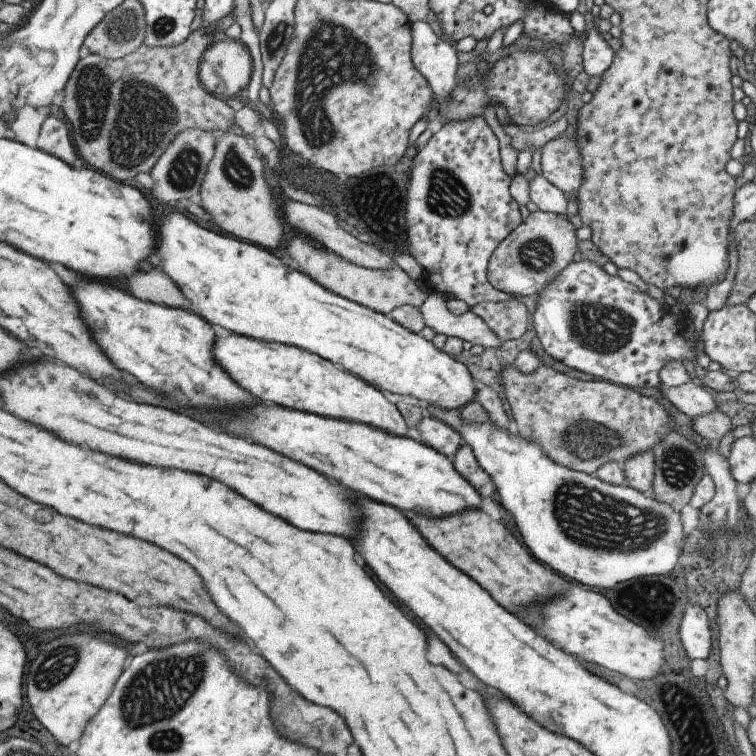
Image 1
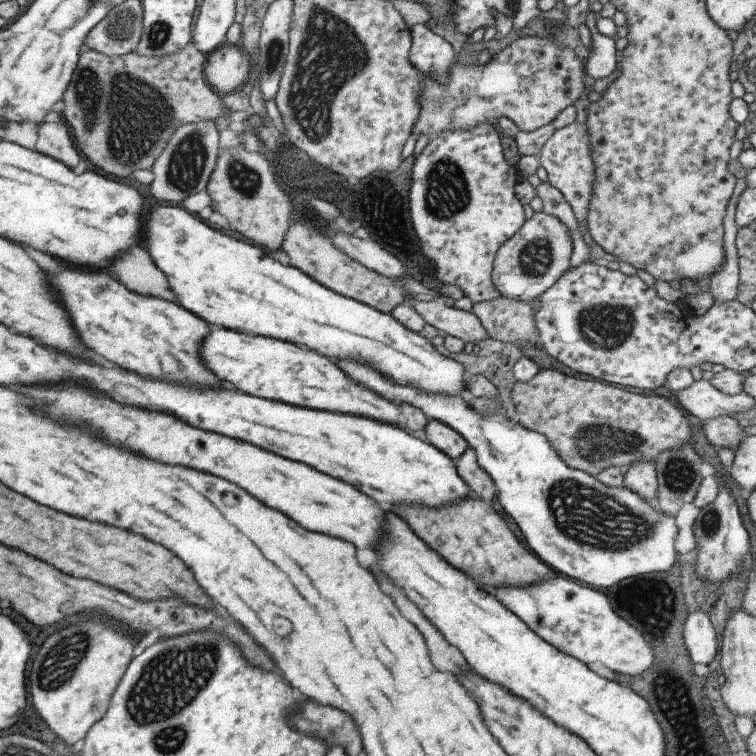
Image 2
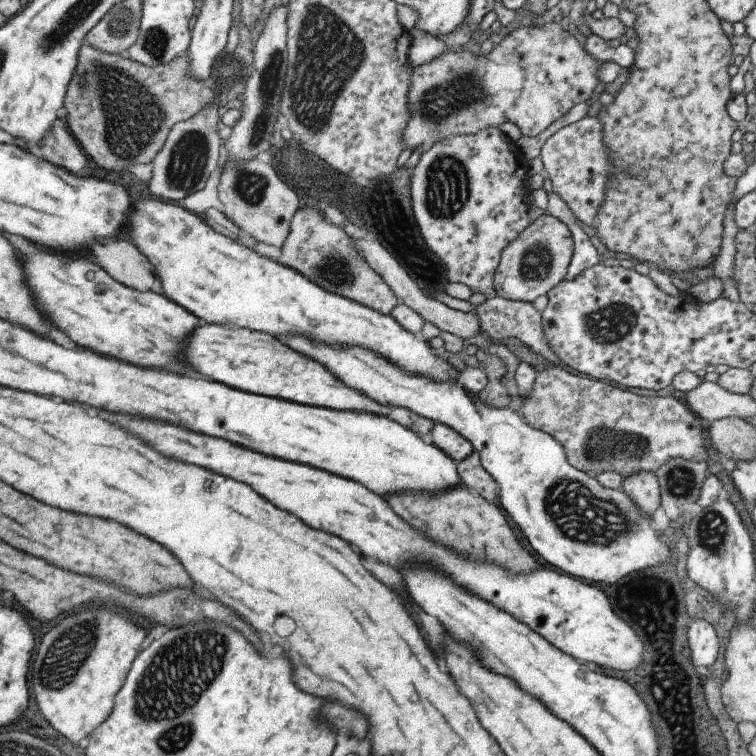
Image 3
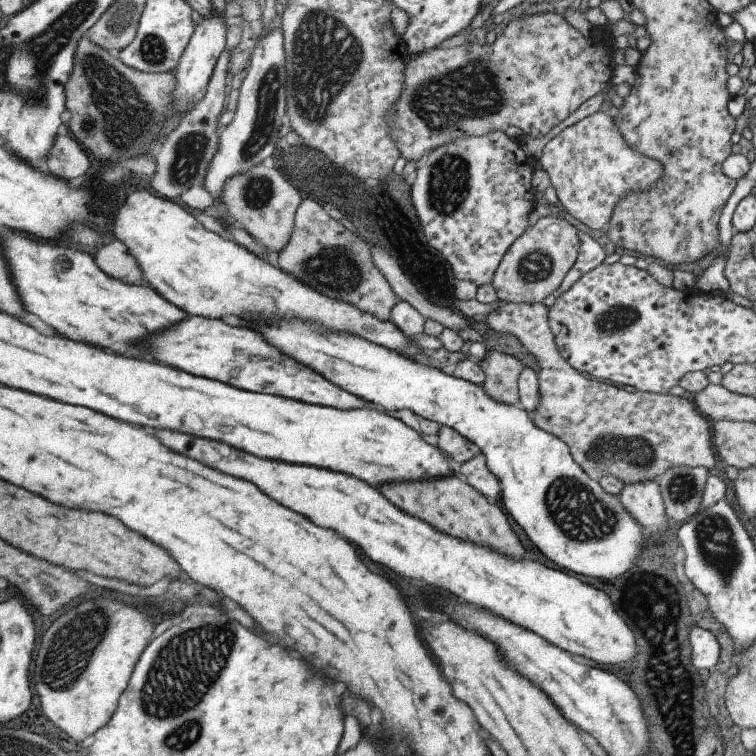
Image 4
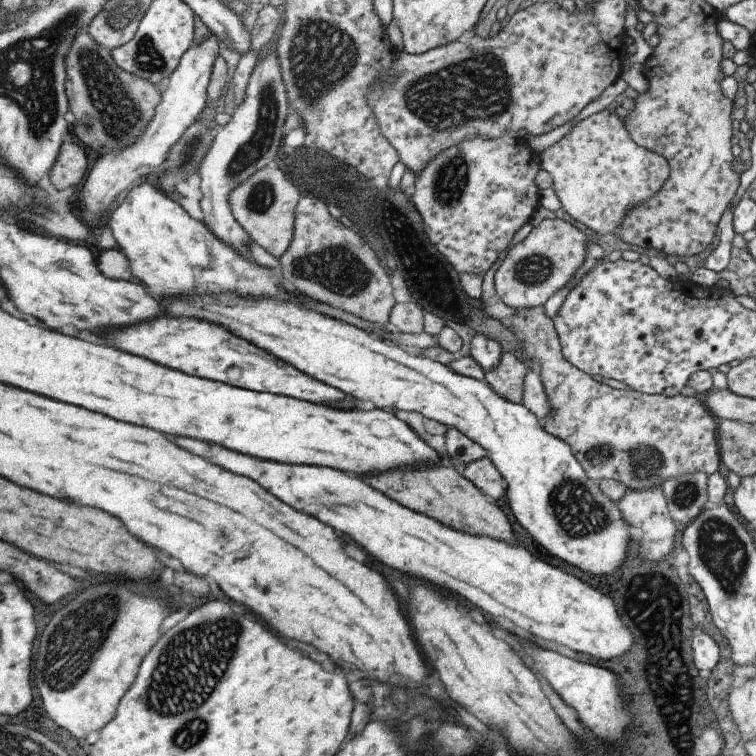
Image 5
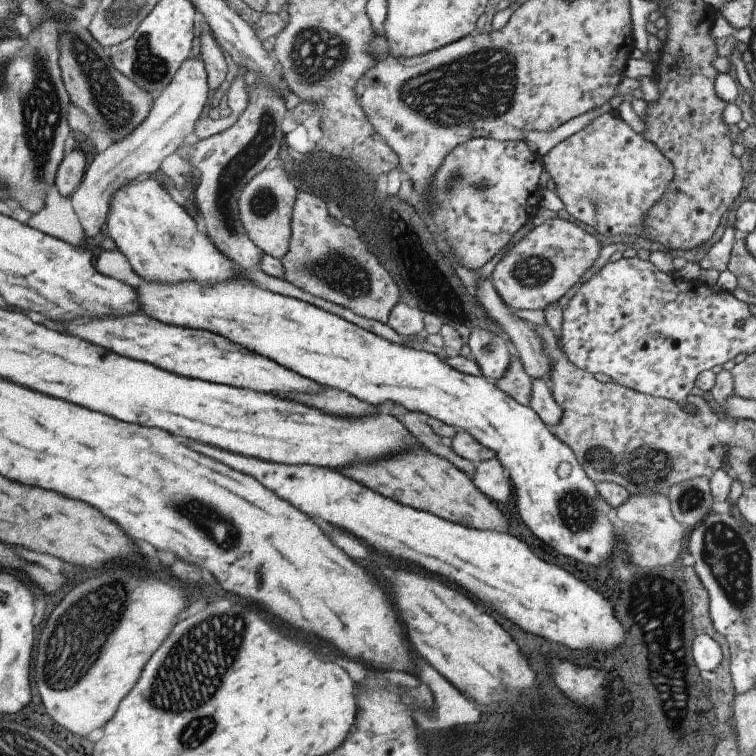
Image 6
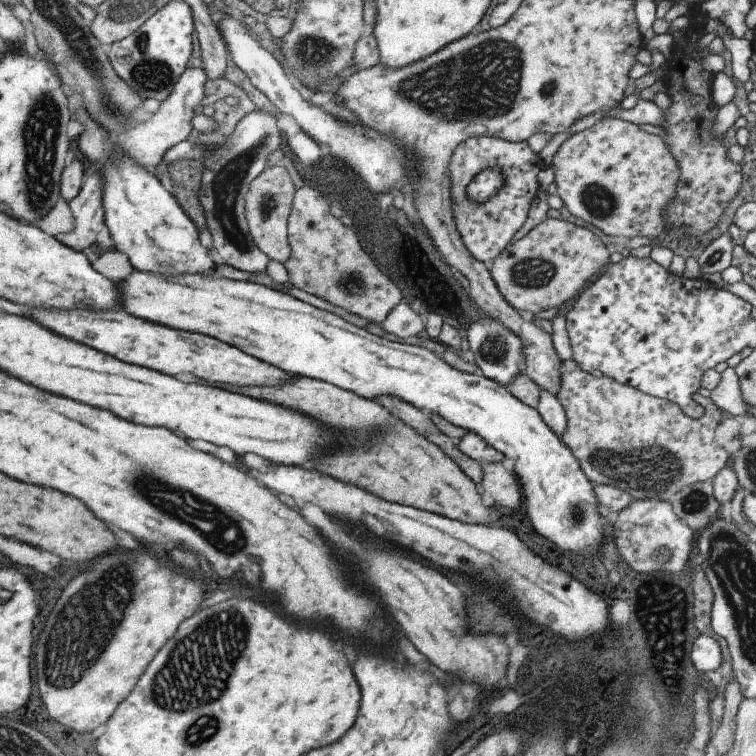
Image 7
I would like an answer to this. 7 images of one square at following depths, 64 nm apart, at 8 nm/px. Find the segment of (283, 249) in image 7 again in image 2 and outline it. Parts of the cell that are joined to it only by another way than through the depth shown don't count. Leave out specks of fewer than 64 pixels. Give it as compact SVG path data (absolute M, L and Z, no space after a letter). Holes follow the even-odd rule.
M241 141L221 150L206 182L211 210L221 216L222 225L239 232L241 238L257 246L279 249L289 228L293 208L285 190L277 185L271 174L272 162L259 152L249 152Z

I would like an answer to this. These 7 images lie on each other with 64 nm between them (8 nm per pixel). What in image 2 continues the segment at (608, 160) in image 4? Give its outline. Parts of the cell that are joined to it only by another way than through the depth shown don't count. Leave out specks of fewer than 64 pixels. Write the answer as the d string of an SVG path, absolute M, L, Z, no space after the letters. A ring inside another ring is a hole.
M573 122L562 129L557 129L541 147L538 154L538 164L547 175L547 182L556 188L572 208L574 218L579 222L585 218L590 186L594 179L594 166L588 149L588 134L584 124Z

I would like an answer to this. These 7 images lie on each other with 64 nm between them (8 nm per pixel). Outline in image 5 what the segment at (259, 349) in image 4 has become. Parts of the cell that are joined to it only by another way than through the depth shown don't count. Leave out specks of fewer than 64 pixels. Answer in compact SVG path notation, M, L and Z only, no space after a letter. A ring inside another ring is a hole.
M186 316L159 317L147 323L139 323L122 329L110 329L107 332L109 338L113 340L113 346L123 352L143 356L161 366L202 379L219 381L232 387L258 393L283 395L308 403L315 402L320 405L351 400L340 390L284 363L270 352L243 340L243 337L237 336L220 324L205 319Z

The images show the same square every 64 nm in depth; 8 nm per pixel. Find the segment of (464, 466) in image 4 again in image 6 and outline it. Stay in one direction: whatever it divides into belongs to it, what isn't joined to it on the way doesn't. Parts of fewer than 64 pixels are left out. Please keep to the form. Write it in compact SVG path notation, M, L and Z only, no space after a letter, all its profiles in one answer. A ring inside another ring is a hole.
M493 457L483 462L474 463L474 471L470 476L471 482L490 501L506 502L511 498L512 486L505 472L501 472L499 461Z

